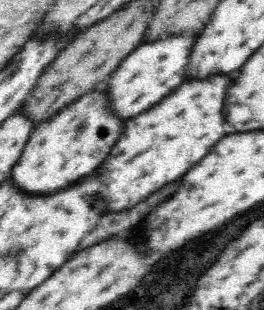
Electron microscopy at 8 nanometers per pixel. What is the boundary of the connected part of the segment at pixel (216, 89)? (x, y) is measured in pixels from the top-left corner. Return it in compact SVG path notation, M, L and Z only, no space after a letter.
M230 74L190 79L177 86L162 102L130 120L126 134L122 134L118 146L114 146L114 154L110 154L102 168L110 170L110 210L122 210L146 198L146 194L190 170L222 136L234 132L232 126L226 124L224 114L224 102L232 86L234 76Z

